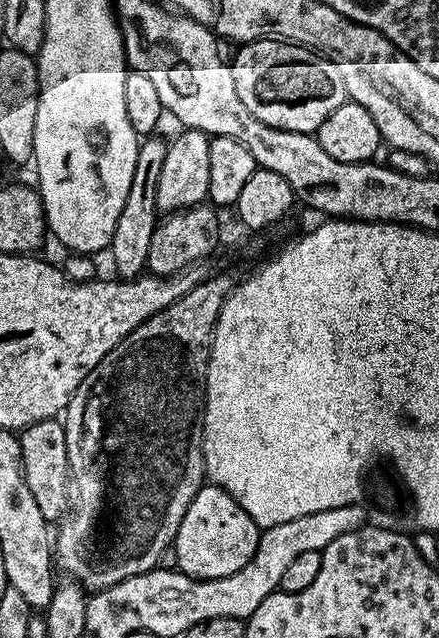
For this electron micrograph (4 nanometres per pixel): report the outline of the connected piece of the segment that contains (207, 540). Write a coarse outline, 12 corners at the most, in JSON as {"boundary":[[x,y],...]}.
{"boundary":[[203,484],[174,537],[199,581],[254,558],[259,532],[219,485]]}

